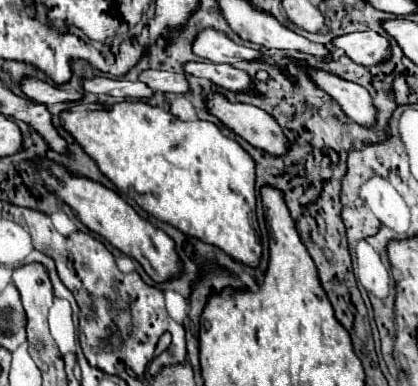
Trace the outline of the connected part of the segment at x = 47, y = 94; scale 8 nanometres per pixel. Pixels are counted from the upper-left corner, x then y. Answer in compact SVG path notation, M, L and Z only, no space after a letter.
M24 78L22 92L38 102L38 104L54 104L54 102L80 102L84 96L80 92L68 92L58 86L50 86L48 82L40 82L36 78Z

